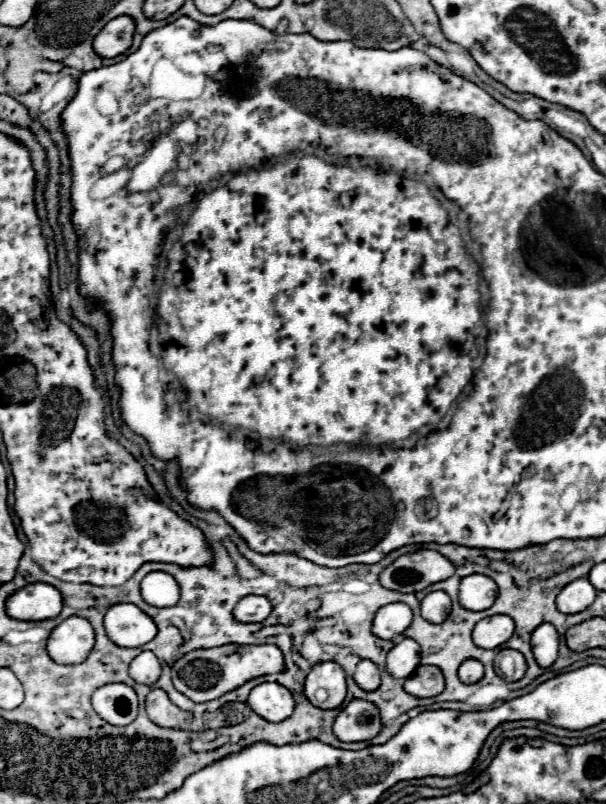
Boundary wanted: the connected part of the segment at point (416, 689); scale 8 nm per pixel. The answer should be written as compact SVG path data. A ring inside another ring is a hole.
M420 665L404 683L404 691L416 697L436 697L444 691L444 675L434 665Z

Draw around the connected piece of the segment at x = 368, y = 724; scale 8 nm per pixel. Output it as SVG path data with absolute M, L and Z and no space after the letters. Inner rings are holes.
M352 699L334 721L334 735L340 741L370 741L380 731L380 711L374 703L364 699Z

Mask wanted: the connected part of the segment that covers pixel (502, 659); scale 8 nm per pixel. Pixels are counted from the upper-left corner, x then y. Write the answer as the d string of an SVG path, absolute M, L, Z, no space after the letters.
M500 649L496 659L494 659L494 671L496 671L496 675L502 677L508 683L522 679L526 669L528 669L526 659L516 649Z

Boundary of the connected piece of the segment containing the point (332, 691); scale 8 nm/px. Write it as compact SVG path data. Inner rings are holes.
M318 663L310 669L306 677L304 693L308 701L320 709L336 709L346 697L346 675L338 663ZM324 689L328 697L324 701L316 699L316 691Z

